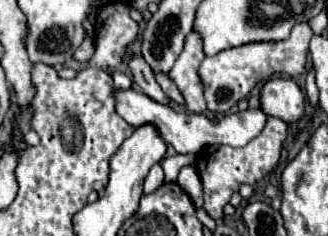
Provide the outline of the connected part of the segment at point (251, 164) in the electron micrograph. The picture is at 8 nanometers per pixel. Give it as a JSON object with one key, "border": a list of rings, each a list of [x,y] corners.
{"border":[[[269,116],[269,120],[267,120],[265,128],[261,130],[261,134],[255,136],[247,146],[243,146],[243,148],[205,146],[197,154],[195,168],[197,168],[197,172],[201,176],[201,182],[203,182],[203,194],[205,194],[203,208],[213,220],[223,218],[223,206],[229,202],[231,194],[237,192],[243,182],[253,186],[257,180],[267,176],[277,166],[285,138],[287,138],[287,124],[281,118]]]}

